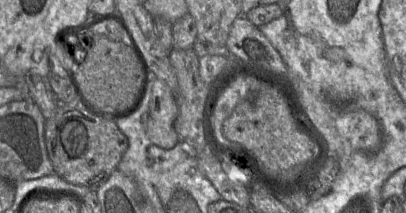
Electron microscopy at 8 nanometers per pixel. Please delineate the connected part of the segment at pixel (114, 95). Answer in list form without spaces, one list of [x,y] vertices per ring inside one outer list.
[[[92,33],[92,37],[94,39],[68,36],[65,43],[69,46],[63,52],[63,64],[76,81],[83,98],[93,108],[105,112],[123,111],[138,97],[143,78],[141,63],[125,40],[114,41],[97,33]]]

